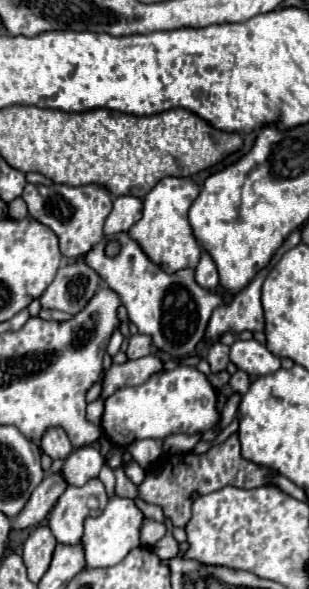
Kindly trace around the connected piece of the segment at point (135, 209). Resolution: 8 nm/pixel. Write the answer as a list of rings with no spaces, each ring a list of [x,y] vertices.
[[[118,197],[114,201],[114,209],[106,219],[104,235],[110,237],[112,233],[128,231],[134,223],[138,223],[142,217],[142,201],[136,197]]]

